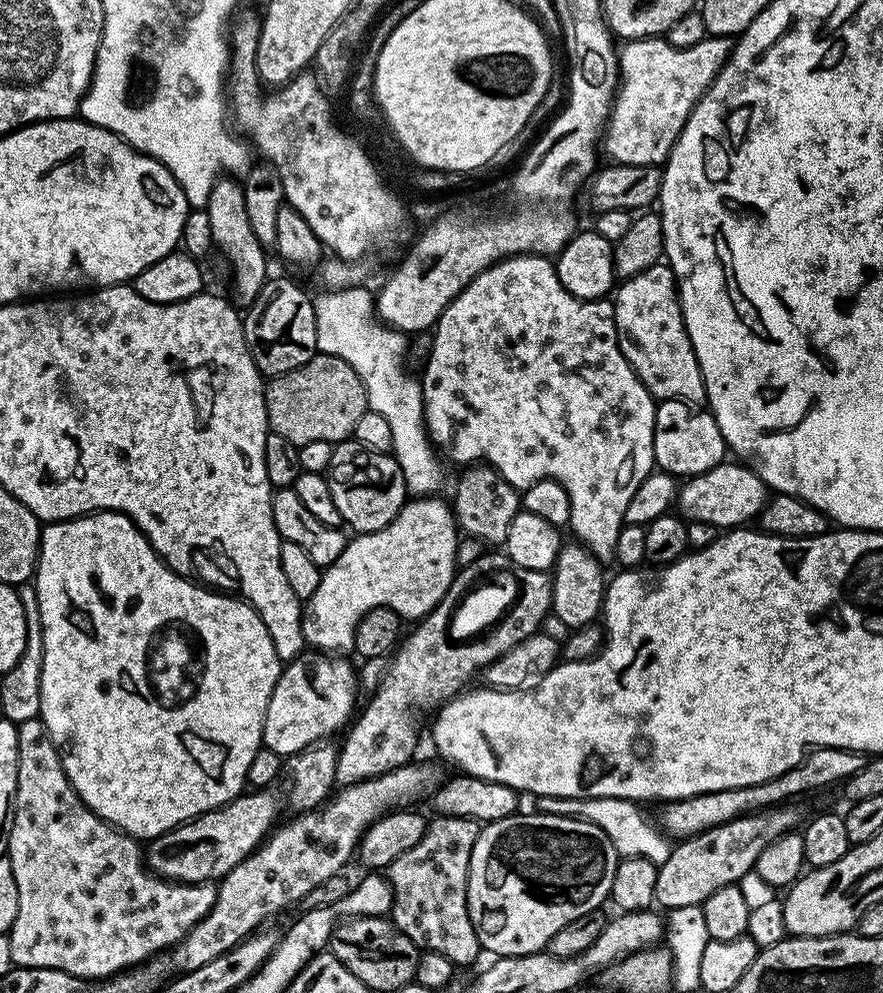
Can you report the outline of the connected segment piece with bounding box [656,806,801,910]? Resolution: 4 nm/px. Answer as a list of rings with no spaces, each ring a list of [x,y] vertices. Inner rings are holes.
[[[769,806],[751,814],[736,816],[730,822],[679,841],[659,861],[656,904],[664,910],[702,906],[710,894],[731,884],[739,884],[741,878],[755,869],[758,854],[762,854],[770,842],[785,836],[801,823],[799,810],[792,807],[796,806]]]

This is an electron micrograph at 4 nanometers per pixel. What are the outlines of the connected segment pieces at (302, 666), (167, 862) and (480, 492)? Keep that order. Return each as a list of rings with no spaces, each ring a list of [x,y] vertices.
[[[305,650],[295,660],[283,665],[266,710],[263,747],[287,758],[303,748],[327,741],[324,739],[334,735],[339,728],[344,730],[349,727],[357,711],[358,672],[344,660],[347,659],[336,654]]]
[[[248,790],[229,804],[207,812],[200,819],[180,824],[171,832],[163,832],[147,845],[146,863],[164,880],[176,880],[180,884],[207,884],[219,882],[238,862],[255,852],[277,823],[276,815],[282,808],[282,800],[272,790]]]
[[[483,462],[465,467],[461,472],[464,473],[456,480],[456,504],[454,500],[454,515],[461,533],[483,540],[488,546],[503,545],[510,522],[522,511],[521,493],[500,472]]]

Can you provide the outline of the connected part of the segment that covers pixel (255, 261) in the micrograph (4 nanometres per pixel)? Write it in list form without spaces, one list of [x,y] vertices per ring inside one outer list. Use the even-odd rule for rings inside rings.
[[[221,178],[214,182],[210,190],[208,207],[210,214],[210,231],[214,234],[213,245],[228,259],[232,267],[232,296],[241,309],[247,310],[258,298],[258,290],[270,279],[268,272],[268,256],[265,246],[254,236],[253,227],[250,226],[249,215],[246,214],[246,194],[244,185],[236,178]]]

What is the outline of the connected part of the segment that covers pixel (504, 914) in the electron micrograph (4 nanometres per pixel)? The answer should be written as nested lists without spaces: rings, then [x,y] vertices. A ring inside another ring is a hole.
[[[533,811],[533,816],[507,816],[495,820],[492,824],[484,824],[478,834],[478,842],[474,842],[474,850],[470,854],[470,870],[468,871],[468,913],[470,922],[474,926],[474,934],[478,934],[478,942],[485,953],[493,952],[493,957],[501,956],[530,956],[533,952],[543,952],[547,949],[550,938],[562,930],[562,926],[570,926],[574,918],[582,918],[582,914],[590,914],[601,907],[603,900],[607,901],[612,895],[614,870],[618,863],[616,848],[606,838],[606,834],[588,820],[581,820],[574,816],[549,816],[547,812]]]

